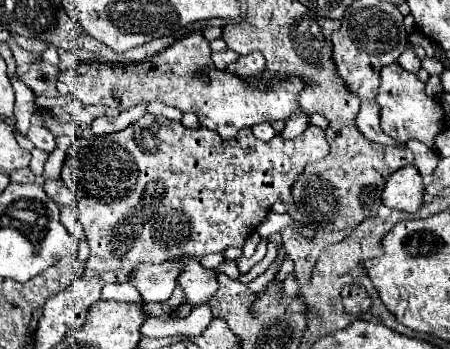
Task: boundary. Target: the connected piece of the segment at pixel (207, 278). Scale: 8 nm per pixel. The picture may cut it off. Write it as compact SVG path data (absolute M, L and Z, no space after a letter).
M180 256L178 260L184 262L184 268L176 278L176 284L184 292L184 304L190 304L192 308L208 304L208 298L212 298L212 294L216 294L218 290L216 272L204 268L200 260L192 256Z

